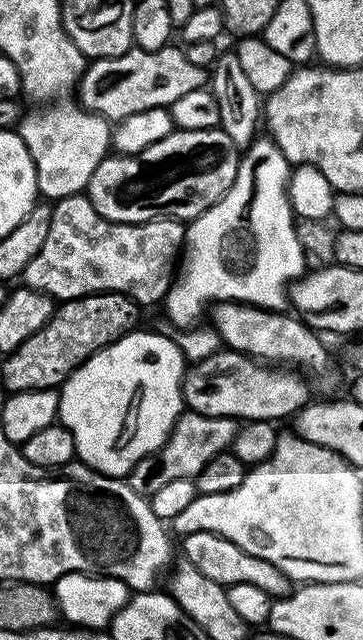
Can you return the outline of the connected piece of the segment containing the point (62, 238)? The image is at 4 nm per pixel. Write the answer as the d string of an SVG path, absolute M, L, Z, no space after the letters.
M86 195L63 197L54 202L49 223L49 235L41 243L41 251L22 271L26 288L37 293L46 293L60 302L72 301L74 297L85 297L88 293L125 293L132 301L146 307L154 301L162 302L171 290L177 273L177 262L185 245L184 222L174 219L156 219L143 225L126 225L102 217Z

